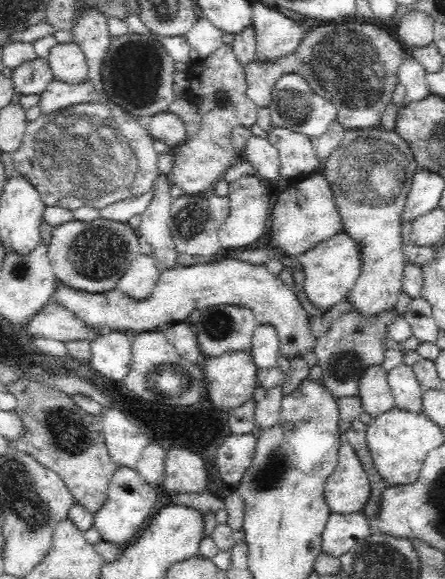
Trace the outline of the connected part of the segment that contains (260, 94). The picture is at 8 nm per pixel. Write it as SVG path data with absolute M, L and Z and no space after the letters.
M331 21L320 27L310 27L302 36L299 46L274 63L262 63L258 59L245 66L247 94L258 107L268 107L272 99L272 89L280 77L294 73L301 75L314 92L329 101L337 110L337 121L345 130L369 130L379 126L382 114L392 101L395 85L398 83L398 68L404 61L407 50L383 27L364 24L360 21Z

